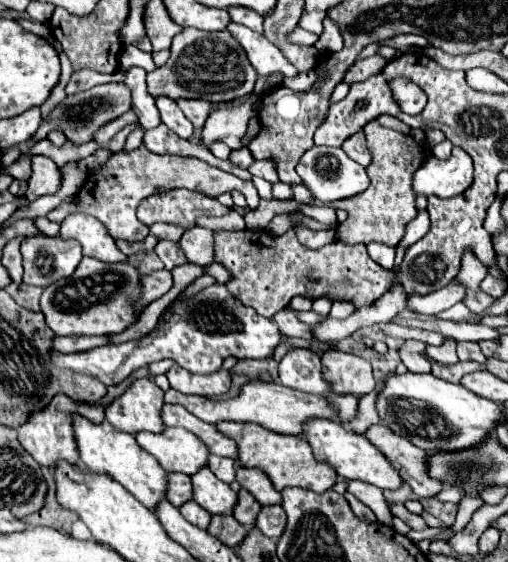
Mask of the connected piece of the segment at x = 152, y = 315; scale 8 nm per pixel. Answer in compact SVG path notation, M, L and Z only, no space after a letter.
M165 296L159 298L159 300L155 300L151 306L147 306L147 310L139 316L139 320L137 320L133 326L129 326L129 328L127 328L125 332L121 332L121 334L109 336L111 342L113 342L113 344L119 344L119 342L127 342L127 340L137 340L139 336L145 336L147 332L151 332L151 330L157 326L157 318L159 318L159 314L165 310L165 306L167 306Z

